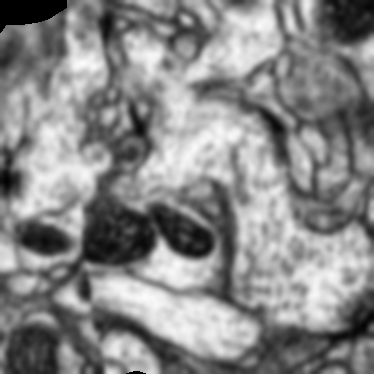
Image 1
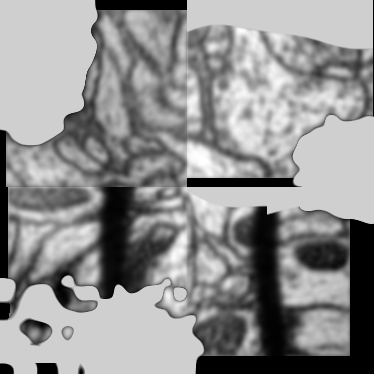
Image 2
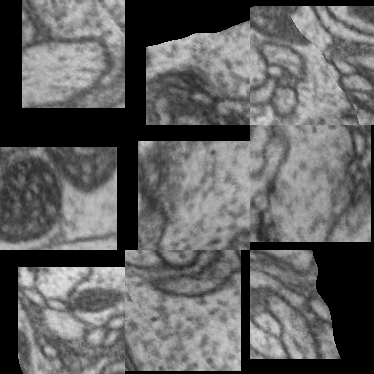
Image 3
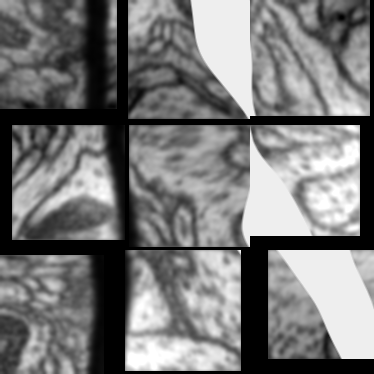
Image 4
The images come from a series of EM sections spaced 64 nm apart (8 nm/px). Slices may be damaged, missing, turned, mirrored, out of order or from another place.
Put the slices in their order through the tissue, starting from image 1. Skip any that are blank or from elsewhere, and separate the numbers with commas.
1, 3, 2, 4

